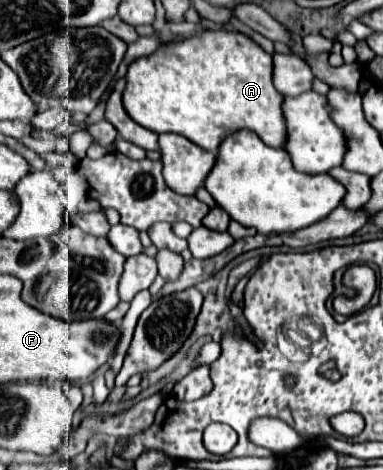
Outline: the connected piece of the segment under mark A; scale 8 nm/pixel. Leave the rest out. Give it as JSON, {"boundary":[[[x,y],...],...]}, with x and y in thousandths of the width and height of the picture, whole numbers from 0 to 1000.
{"boundary":[[[530,66],[520,79],[431,96],[389,121],[352,126],[332,147],[321,223],[363,266],[405,283],[483,287],[509,309],[556,326],[572,321],[587,291],[629,274],[671,283],[713,317],[739,317],[749,304],[739,202],[713,181],[713,121],[624,66]]]}

